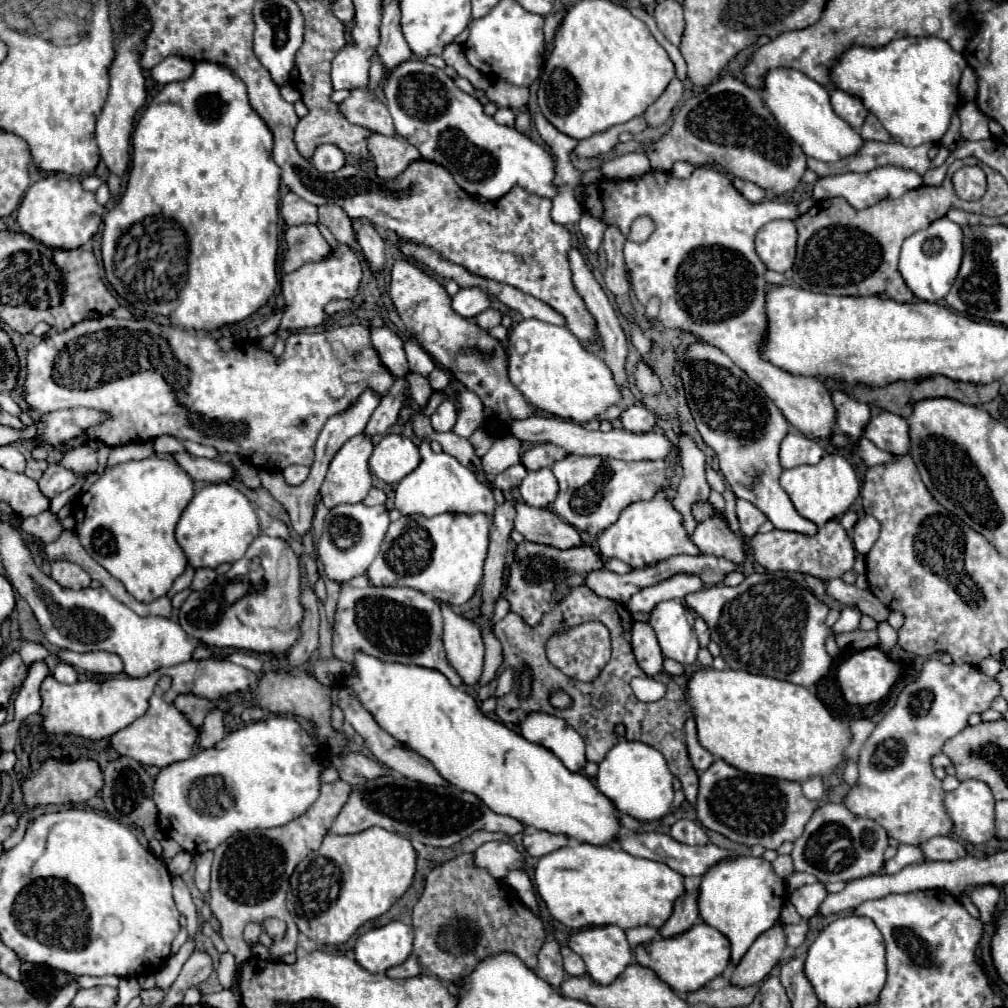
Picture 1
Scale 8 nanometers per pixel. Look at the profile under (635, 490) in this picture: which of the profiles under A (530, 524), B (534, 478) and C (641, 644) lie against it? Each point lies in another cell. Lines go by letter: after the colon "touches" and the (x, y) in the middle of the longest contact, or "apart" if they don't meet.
A: touches (565, 520)
B: touches (557, 482)
C: apart

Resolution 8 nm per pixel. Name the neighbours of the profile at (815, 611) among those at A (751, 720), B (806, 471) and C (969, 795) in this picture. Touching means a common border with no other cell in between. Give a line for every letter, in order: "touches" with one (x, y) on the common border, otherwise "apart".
A: touches (761, 674)
B: apart
C: apart

